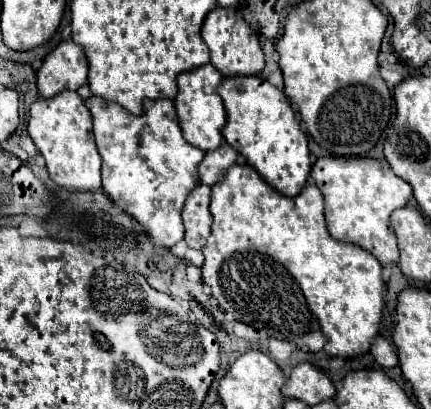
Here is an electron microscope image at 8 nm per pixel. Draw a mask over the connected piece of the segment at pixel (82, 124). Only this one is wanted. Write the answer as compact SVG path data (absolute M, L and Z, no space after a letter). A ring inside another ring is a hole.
M62 91L52 99L38 99L30 107L28 133L46 159L50 179L68 191L98 191L100 181L100 155L92 139L92 117L84 101L74 91Z

